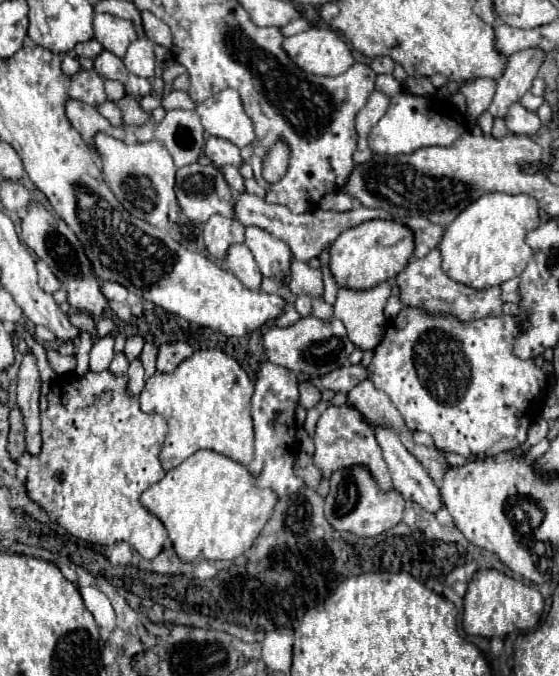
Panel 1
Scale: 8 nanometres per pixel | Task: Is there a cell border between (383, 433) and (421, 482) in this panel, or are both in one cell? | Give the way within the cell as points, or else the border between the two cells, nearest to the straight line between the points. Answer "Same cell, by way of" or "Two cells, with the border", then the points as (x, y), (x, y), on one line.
Same cell, by way of (422, 481)

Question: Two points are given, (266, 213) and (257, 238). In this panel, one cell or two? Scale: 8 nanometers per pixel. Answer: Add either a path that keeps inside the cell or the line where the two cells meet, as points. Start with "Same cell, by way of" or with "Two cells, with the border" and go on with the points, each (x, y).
Two cells, with the border (245, 226), (254, 225), (255, 227), (261, 227), (261, 229), (269, 231), (269, 233), (272, 233), (275, 237), (282, 239), (291, 248), (292, 257)

